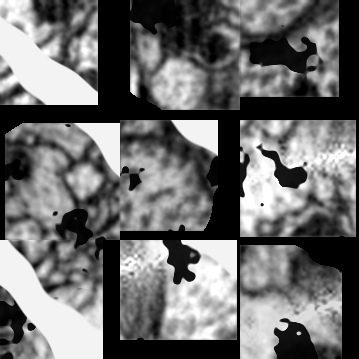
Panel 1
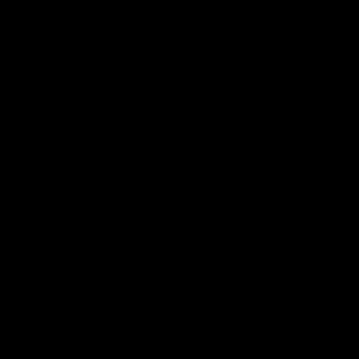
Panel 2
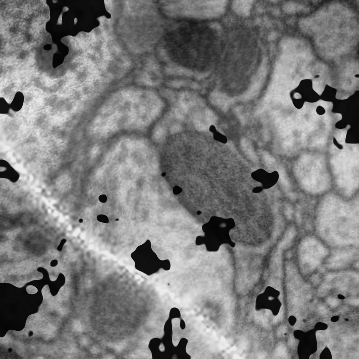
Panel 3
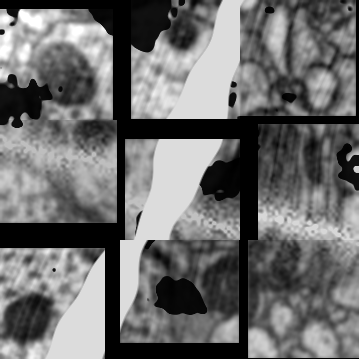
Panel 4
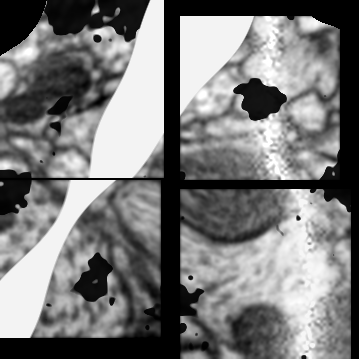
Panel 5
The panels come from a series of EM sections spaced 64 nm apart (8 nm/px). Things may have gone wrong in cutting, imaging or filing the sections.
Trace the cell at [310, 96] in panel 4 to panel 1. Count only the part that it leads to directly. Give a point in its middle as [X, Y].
[85, 181]

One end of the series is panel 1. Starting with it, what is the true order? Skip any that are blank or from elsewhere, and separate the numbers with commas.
1, 5, 3, 4

